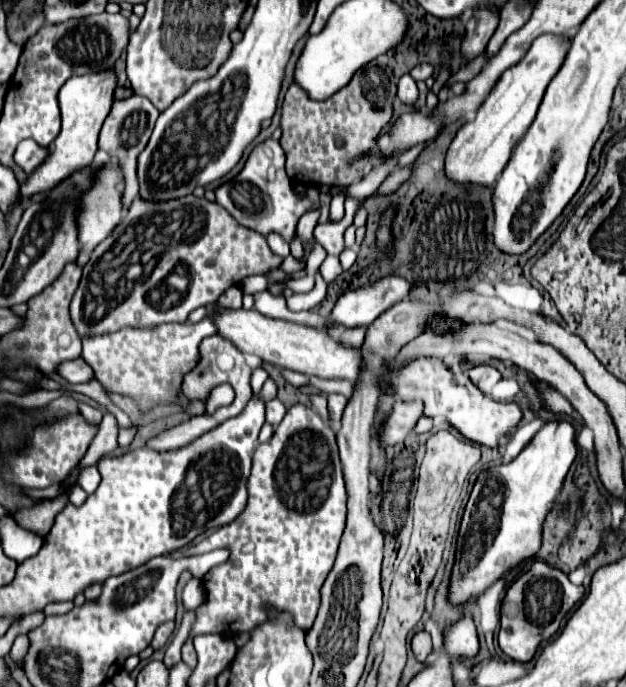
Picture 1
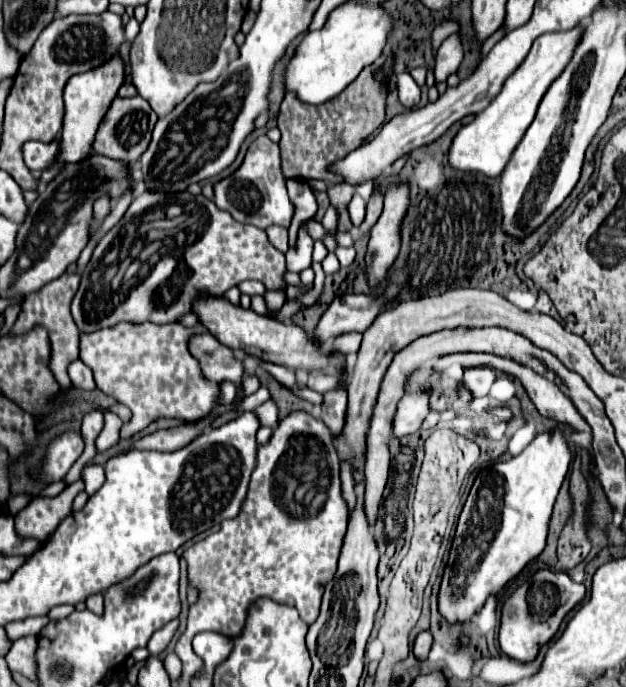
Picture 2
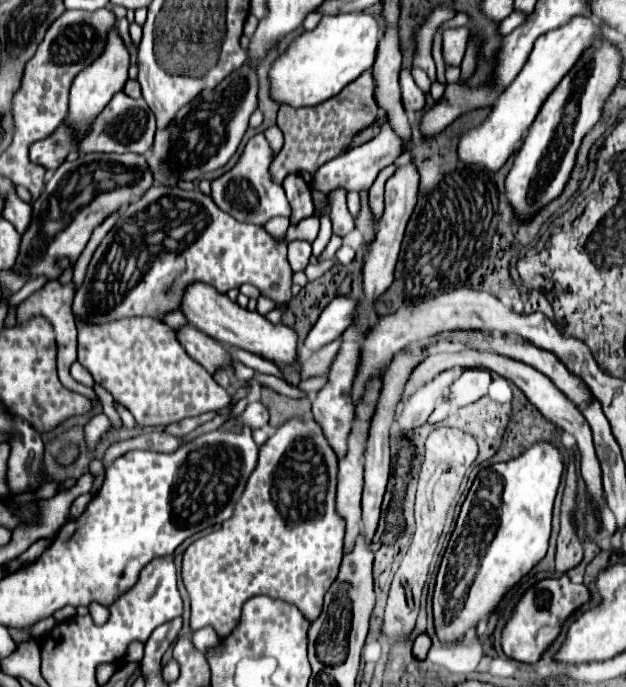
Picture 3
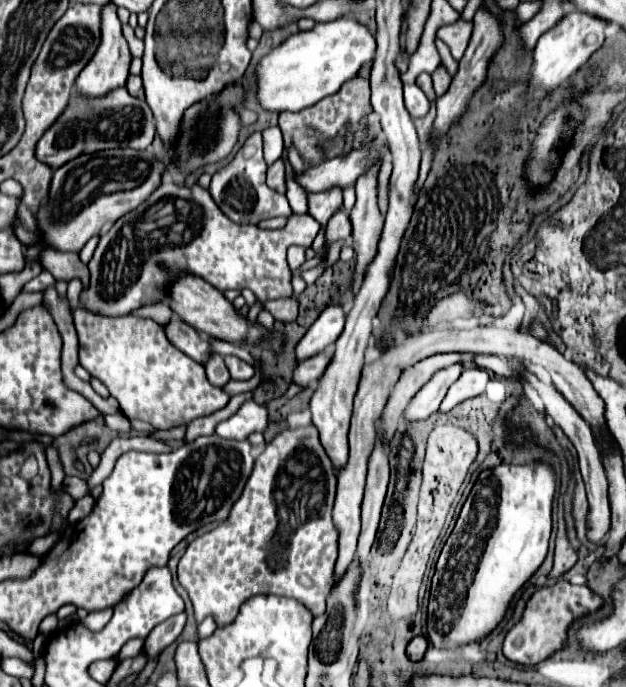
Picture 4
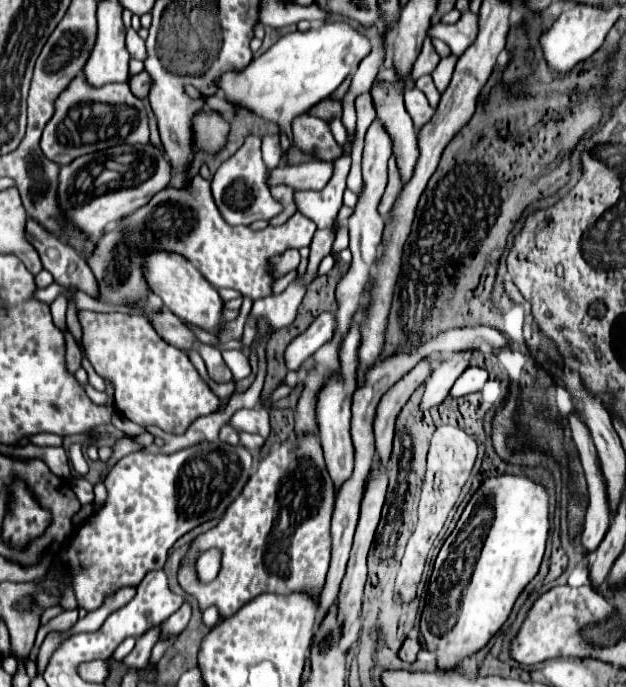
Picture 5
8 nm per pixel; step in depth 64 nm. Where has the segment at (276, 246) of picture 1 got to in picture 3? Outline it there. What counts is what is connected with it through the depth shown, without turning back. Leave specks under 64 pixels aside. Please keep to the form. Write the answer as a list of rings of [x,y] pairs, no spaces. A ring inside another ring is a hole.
[[[276,218],[276,220],[269,220],[264,228],[268,230],[268,234],[270,234],[274,240],[280,240],[280,242],[282,242],[282,240],[286,238],[288,226],[290,226],[290,220],[280,220],[280,218]]]

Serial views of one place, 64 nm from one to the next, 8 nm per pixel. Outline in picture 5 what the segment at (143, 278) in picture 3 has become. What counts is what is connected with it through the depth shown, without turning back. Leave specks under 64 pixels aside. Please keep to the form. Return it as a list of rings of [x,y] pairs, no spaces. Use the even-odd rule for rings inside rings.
[[[196,176],[188,188],[172,188],[166,186],[162,192],[154,194],[154,198],[144,204],[144,208],[138,208],[134,214],[120,220],[120,224],[106,232],[98,242],[88,258],[88,266],[92,268],[96,282],[98,282],[98,302],[102,304],[114,304],[114,306],[130,306],[134,302],[144,302],[150,298],[152,290],[144,278],[144,260],[152,252],[174,252],[184,256],[186,260],[194,262],[200,270],[200,274],[214,286],[214,288],[234,288],[244,296],[250,296],[252,300],[272,296],[272,286],[278,280],[274,274],[272,258],[284,254],[288,248],[302,248],[310,246],[316,232],[316,224],[306,218],[302,212],[296,212],[288,218],[282,226],[268,226],[264,230],[252,230],[250,226],[230,226],[218,212],[212,194],[210,194],[210,182]]]

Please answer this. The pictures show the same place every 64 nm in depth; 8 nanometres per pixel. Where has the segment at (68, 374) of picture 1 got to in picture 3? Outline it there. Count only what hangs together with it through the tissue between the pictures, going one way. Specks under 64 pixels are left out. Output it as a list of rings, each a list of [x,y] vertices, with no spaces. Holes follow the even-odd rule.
[[[74,362],[74,364],[72,364],[70,374],[72,374],[72,378],[74,378],[76,382],[80,382],[80,384],[84,384],[84,386],[88,386],[88,388],[94,388],[94,378],[92,378],[92,374],[90,374],[80,362]]]

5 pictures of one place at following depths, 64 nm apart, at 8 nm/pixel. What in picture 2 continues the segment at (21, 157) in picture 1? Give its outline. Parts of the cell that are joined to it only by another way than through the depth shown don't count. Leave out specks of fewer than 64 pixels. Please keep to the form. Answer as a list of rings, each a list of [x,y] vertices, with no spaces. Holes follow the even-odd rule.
[[[30,140],[30,142],[26,142],[26,144],[22,146],[24,164],[26,164],[34,174],[40,174],[44,168],[48,168],[48,166],[54,162],[56,152],[58,152],[58,140],[54,140],[54,142],[50,142],[50,144]]]

